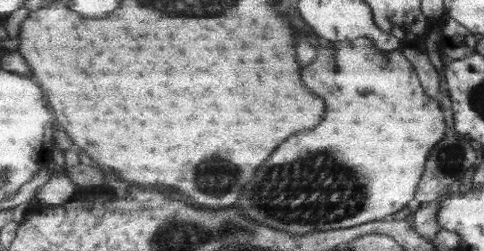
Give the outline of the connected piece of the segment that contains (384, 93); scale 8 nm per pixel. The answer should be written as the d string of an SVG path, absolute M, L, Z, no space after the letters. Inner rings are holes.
M322 41L322 51L318 51L314 63L302 69L302 77L306 77L306 85L314 89L314 95L322 97L326 103L326 113L318 127L290 137L290 141L286 141L286 145L282 145L282 149L278 149L278 153L262 165L262 169L258 169L258 177L250 181L240 201L242 213L250 221L282 229L284 233L308 235L391 219L394 213L412 201L428 151L442 139L446 123L438 103L422 91L416 73L410 61L404 59L404 54L382 50L382 57L392 71L382 73L384 79L378 73L378 81L376 77L370 77L370 73L354 73L354 69L338 71L334 49Z

